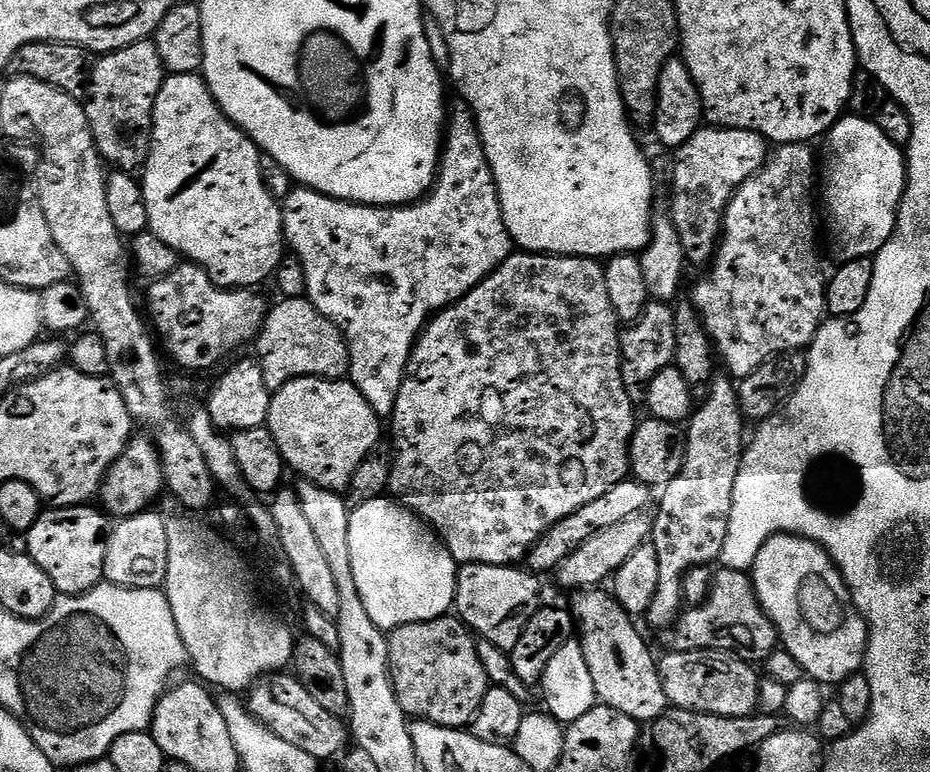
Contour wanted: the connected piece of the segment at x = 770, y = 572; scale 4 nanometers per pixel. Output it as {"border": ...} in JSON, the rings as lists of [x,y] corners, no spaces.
{"border":[[[789,532],[769,536],[762,550],[758,550],[750,575],[758,602],[774,622],[779,643],[790,654],[794,654],[807,679],[821,686],[839,686],[843,680],[857,675],[863,669],[864,655],[868,652],[868,623],[852,603],[852,593],[848,590],[844,575],[821,544],[807,540],[805,536],[791,536]]]}

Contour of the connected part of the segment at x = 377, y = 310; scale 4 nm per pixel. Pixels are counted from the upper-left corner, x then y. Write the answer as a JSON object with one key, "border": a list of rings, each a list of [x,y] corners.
{"border":[[[462,98],[457,99],[457,104],[450,108],[450,115],[446,120],[446,143],[442,148],[442,159],[438,169],[436,183],[433,184],[431,192],[427,196],[421,196],[419,200],[410,204],[399,206],[377,206],[374,204],[353,204],[351,200],[335,200],[333,196],[327,196],[316,192],[312,188],[303,186],[293,187],[292,192],[282,202],[284,213],[284,239],[287,247],[302,262],[302,270],[306,270],[306,286],[308,287],[306,298],[321,314],[334,326],[348,343],[350,354],[350,366],[348,376],[353,386],[370,402],[377,416],[381,418],[391,417],[396,410],[398,402],[398,390],[404,381],[404,374],[408,371],[408,359],[412,357],[412,350],[416,347],[416,341],[420,339],[429,320],[437,312],[448,308],[462,299],[474,286],[478,286],[491,276],[494,269],[502,266],[508,257],[513,255],[514,245],[510,234],[506,230],[506,222],[502,218],[502,206],[496,189],[496,179],[490,170],[490,162],[486,158],[484,143],[480,137],[480,131],[476,125],[476,116],[472,113],[472,107]]]}

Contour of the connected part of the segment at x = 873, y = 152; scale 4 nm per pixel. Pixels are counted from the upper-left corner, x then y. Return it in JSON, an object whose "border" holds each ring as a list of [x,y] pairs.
{"border":[[[845,114],[840,117],[839,120],[836,121],[836,125],[832,127],[832,129],[826,134],[826,141],[828,140],[828,145],[825,146],[824,152],[825,156],[822,156],[822,188],[824,184],[824,208],[822,204],[822,212],[824,215],[824,212],[826,215],[828,215],[828,232],[830,235],[833,236],[834,239],[836,239],[836,248],[838,251],[841,252],[841,257],[843,257],[844,260],[857,260],[858,258],[862,258],[863,256],[872,258],[875,257],[876,253],[880,251],[880,247],[884,245],[888,241],[888,239],[892,236],[892,231],[896,228],[896,219],[898,218],[898,214],[900,213],[900,203],[902,202],[902,198],[904,197],[904,191],[908,188],[908,162],[906,159],[906,152],[901,145],[896,144],[894,141],[892,141],[890,138],[886,136],[886,134],[879,128],[879,126],[876,124],[875,119],[866,117],[866,116],[857,116],[855,114]]]}

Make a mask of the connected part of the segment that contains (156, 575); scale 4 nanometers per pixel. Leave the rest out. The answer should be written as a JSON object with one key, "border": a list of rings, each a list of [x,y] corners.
{"border":[[[156,510],[126,516],[111,529],[106,550],[104,580],[123,588],[160,588],[166,578],[170,558],[170,542],[166,534],[166,519]]]}

